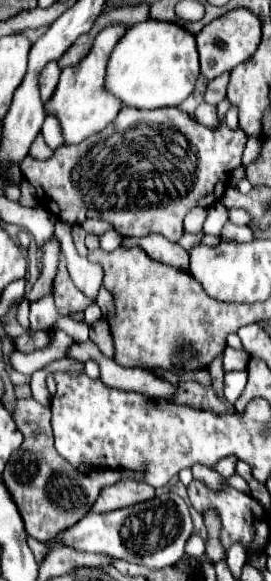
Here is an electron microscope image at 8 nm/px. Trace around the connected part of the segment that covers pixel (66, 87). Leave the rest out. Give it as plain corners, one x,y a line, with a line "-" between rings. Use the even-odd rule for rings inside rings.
125,25
105,27
95,37
95,43
93,43
89,55
83,61
79,61
77,65
63,69
59,85
57,85
51,101
45,103
45,109
47,109
47,113
53,113
61,121
65,143
81,143
87,137
103,131
107,125
111,125
115,121
117,113
121,111
121,107
123,107
121,99
117,99
115,95
111,95
105,89
105,69
107,69
107,61
109,61
111,51
121,41
125,31
127,31

